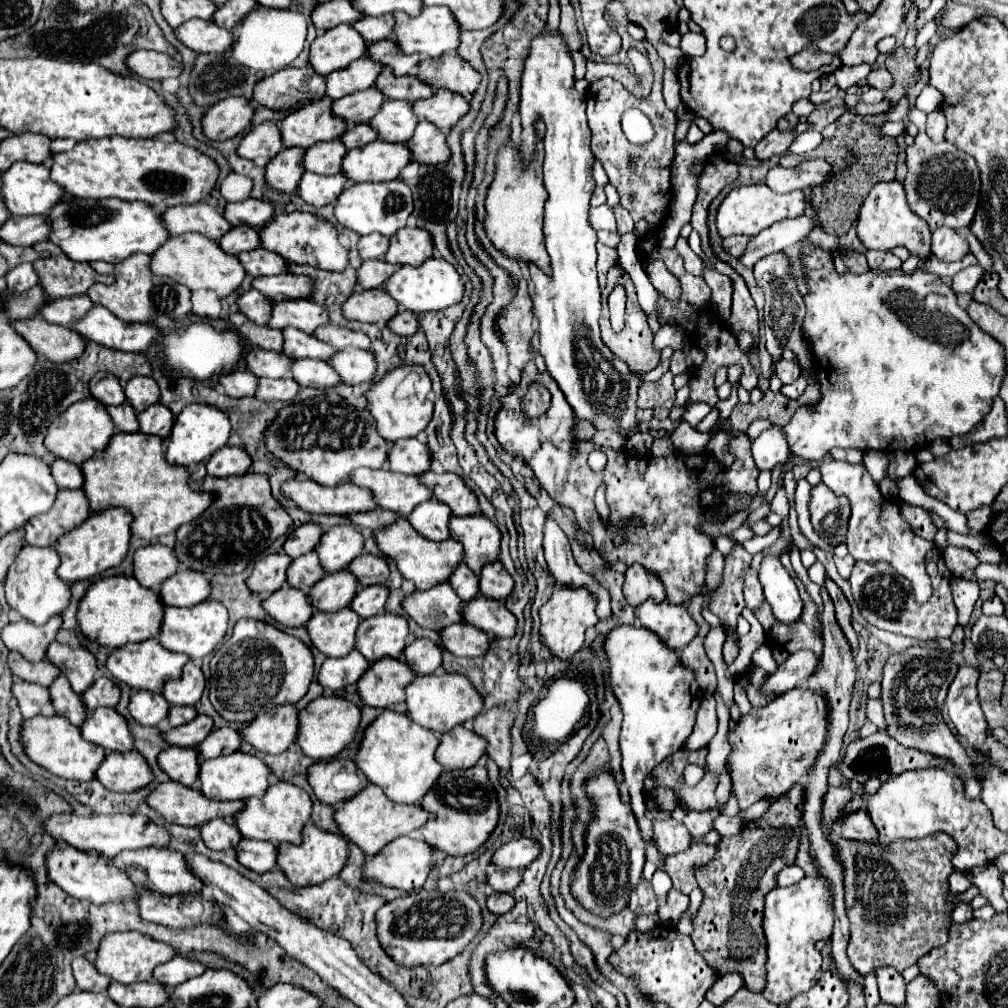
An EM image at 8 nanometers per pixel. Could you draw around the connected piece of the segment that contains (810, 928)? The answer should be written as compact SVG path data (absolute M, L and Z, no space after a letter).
M804 877L790 887L774 887L766 895L764 935L766 935L766 969L768 985L764 997L776 1005L786 1005L798 993L812 987L812 981L822 965L822 955L816 951L816 941L830 939L832 933L832 891L822 877Z

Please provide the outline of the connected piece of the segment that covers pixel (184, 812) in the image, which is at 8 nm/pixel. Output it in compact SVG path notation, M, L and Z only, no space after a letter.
M174 781L160 783L146 797L146 803L168 823L186 827L200 827L204 821L216 817L232 817L244 805L242 801L208 801L206 797L200 797L198 789L188 789Z

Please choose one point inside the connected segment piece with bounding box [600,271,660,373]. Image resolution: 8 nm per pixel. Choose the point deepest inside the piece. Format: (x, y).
(633, 344)

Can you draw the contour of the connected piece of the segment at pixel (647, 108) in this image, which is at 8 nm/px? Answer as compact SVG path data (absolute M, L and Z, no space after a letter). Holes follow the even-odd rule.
M610 5L610 11L616 13L620 17L620 27L618 34L622 39L622 48L636 47L652 65L654 71L654 85L652 85L652 93L644 99L634 97L630 91L622 89L622 85L618 83L618 89L614 89L614 79L604 79L594 83L588 91L586 91L586 99L588 99L588 125L592 129L592 143L590 149L592 153L602 161L606 175L610 179L610 183L616 187L618 195L620 195L620 205L624 209L628 209L628 213L632 215L632 219L638 223L640 219L644 219L648 223L648 233L658 233L662 223L666 221L668 213L670 213L670 203L674 199L672 195L672 183L670 183L670 169L672 169L672 159L674 159L674 129L676 129L676 115L670 113L666 109L666 103L662 99L662 73L664 73L664 61L658 57L656 49L650 43L640 43L634 41L628 31L626 31L626 21L624 21L624 13L618 5ZM636 107L640 109L652 123L654 127L654 139L646 145L642 145L642 149L634 149L634 145L626 139L626 135L622 133L620 127L620 115L630 109ZM628 153L640 153L640 157L636 157L636 173L632 173L632 169L628 169Z

